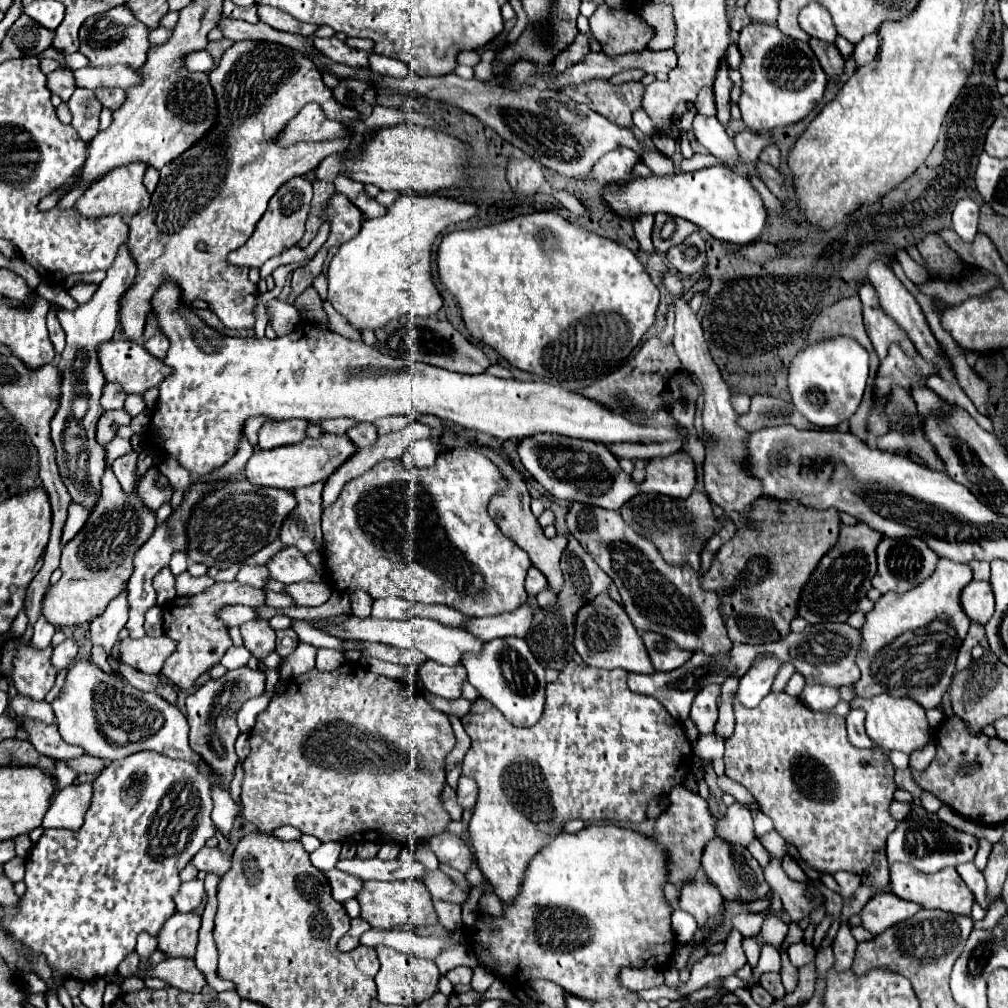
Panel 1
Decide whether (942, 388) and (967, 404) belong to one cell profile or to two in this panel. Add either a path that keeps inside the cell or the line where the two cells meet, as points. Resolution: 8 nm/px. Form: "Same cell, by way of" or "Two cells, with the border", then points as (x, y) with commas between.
Same cell, by way of (955, 392)

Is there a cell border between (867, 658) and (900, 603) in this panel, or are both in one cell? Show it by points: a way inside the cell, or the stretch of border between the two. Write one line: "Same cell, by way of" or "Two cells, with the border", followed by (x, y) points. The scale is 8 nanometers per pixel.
Same cell, by way of (878, 630)

